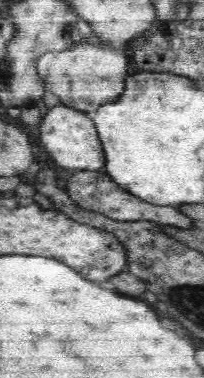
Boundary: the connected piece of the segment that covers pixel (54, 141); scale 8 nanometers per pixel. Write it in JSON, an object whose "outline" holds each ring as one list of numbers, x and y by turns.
{"outline":[[56,104,49,108,39,123,39,142,44,150,64,169,101,169,105,152,91,113,72,105]]}

